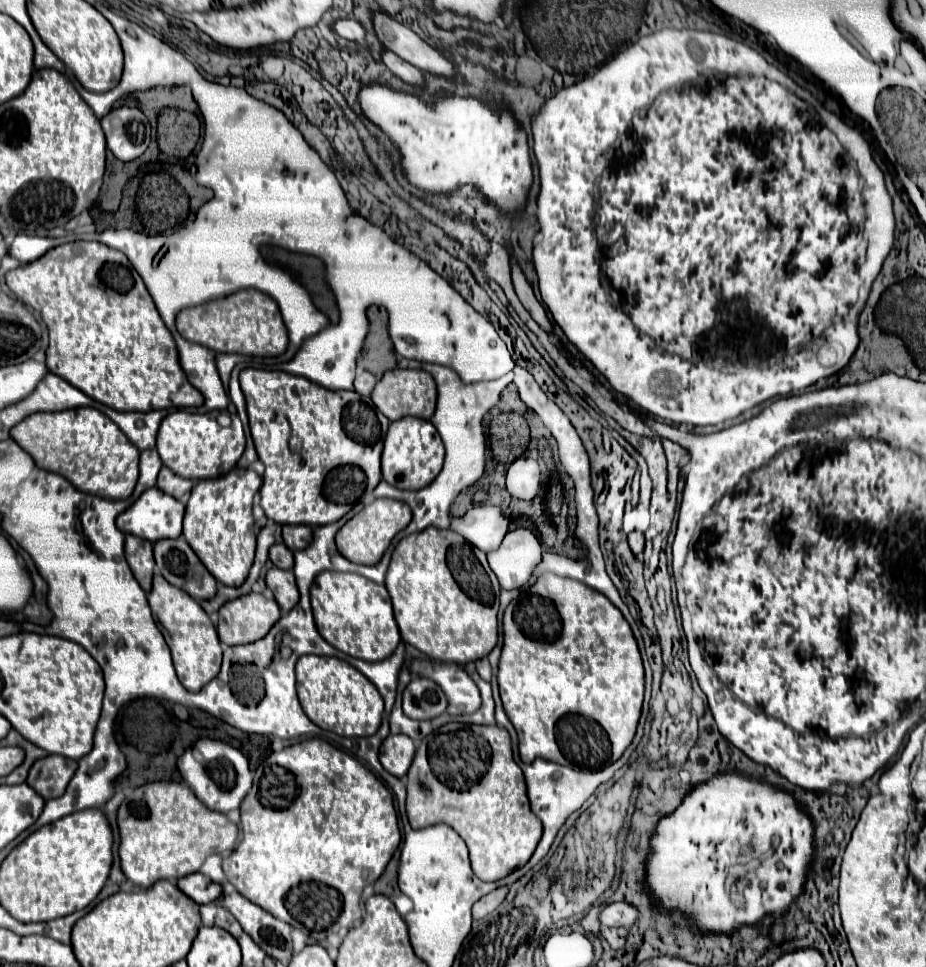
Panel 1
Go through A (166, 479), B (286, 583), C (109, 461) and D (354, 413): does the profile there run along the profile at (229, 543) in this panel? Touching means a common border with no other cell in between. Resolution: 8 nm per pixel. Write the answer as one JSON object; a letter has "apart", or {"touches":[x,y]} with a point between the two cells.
{"A":{"touches":[190,491]},"B":"apart","C":"apart","D":{"touches":[260,485]}}

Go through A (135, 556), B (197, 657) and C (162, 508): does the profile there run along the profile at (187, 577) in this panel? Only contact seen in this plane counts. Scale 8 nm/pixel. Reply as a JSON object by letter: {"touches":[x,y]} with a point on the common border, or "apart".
{"A":{"touches":[153,557]},"B":{"touches":[176,586]},"C":{"touches":[168,537]}}

